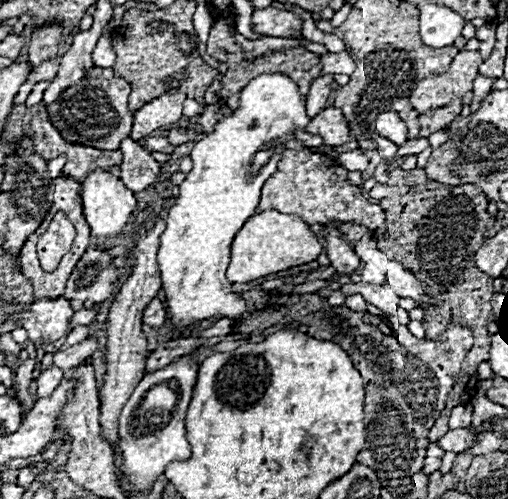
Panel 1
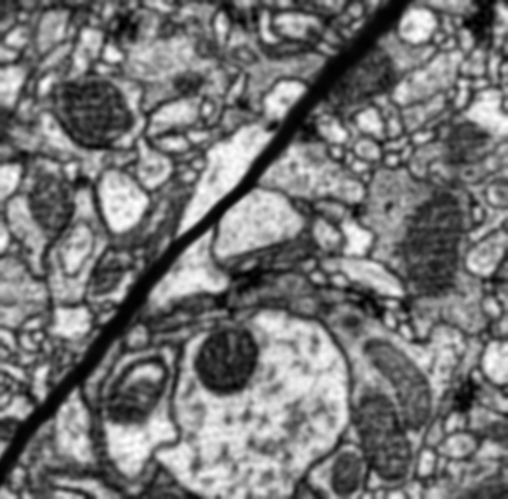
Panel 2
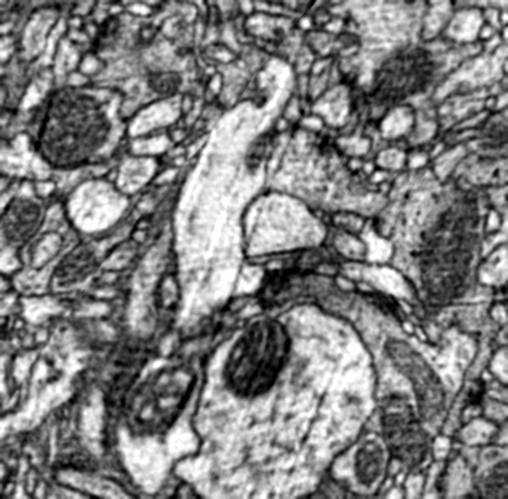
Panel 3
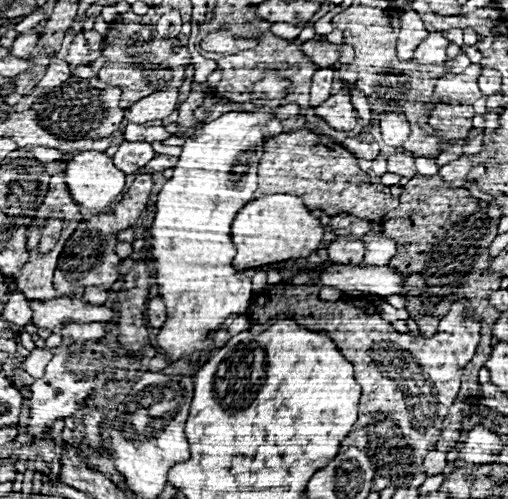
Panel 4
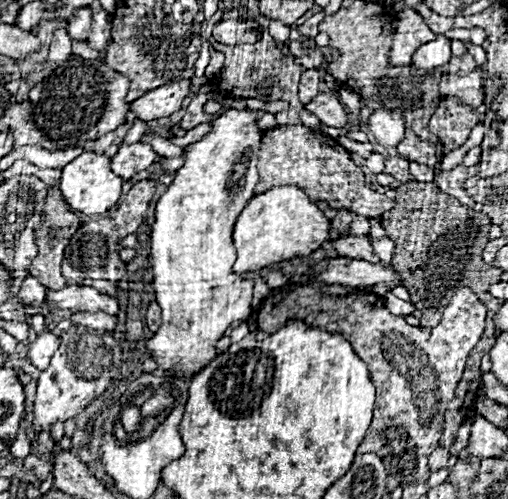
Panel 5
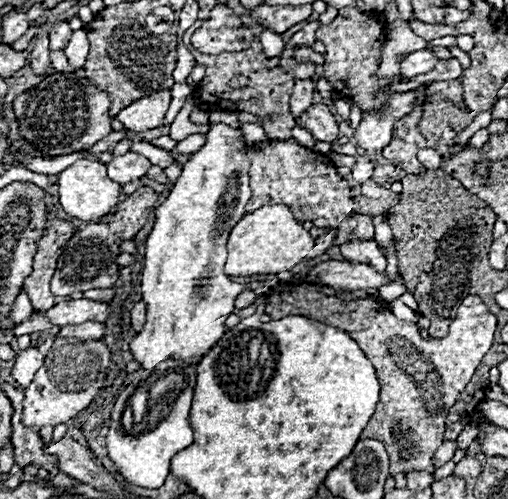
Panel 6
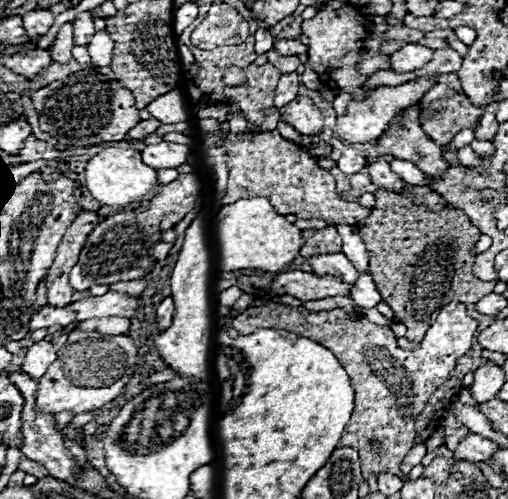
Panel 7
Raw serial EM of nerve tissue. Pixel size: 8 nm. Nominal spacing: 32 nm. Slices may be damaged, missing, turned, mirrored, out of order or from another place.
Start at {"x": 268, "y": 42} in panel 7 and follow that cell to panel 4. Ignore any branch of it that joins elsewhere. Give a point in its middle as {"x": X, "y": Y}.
{"x": 288, "y": 32}

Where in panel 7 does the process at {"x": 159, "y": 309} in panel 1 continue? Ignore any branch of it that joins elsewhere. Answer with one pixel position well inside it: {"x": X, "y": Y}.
{"x": 166, "y": 310}

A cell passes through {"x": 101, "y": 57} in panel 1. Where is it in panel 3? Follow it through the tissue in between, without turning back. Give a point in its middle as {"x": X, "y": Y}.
{"x": 90, "y": 65}

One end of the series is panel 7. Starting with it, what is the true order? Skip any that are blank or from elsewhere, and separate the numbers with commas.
7, 6, 5, 4, 3, 2, 1

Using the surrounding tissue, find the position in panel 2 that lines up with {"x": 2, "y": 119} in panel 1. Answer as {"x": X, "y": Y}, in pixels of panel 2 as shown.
{"x": 11, "y": 114}

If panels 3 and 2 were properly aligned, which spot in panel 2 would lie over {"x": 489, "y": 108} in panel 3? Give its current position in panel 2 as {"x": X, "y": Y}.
{"x": 450, "y": 110}

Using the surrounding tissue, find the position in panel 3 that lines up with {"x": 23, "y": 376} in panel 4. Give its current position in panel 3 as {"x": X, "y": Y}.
{"x": 5, "y": 382}

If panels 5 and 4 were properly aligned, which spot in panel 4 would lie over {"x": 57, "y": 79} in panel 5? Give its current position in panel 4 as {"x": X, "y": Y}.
{"x": 54, "y": 94}

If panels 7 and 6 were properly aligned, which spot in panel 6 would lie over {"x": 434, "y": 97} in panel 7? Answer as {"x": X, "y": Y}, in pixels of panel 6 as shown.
{"x": 434, "y": 102}

